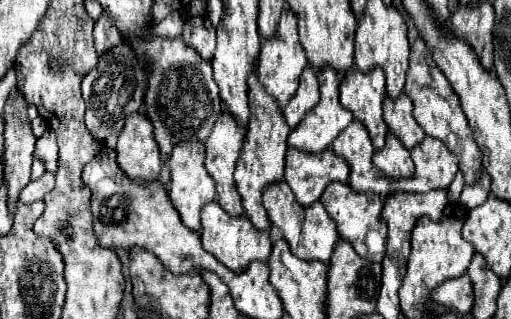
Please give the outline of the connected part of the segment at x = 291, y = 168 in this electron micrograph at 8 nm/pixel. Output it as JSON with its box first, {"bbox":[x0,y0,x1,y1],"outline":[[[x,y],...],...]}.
{"bbox":[285,147,349,205],"outline":[[[293,147],[285,157],[285,181],[301,205],[311,205],[321,199],[325,187],[333,181],[347,183],[349,165],[331,149],[321,153],[305,153]]]}

